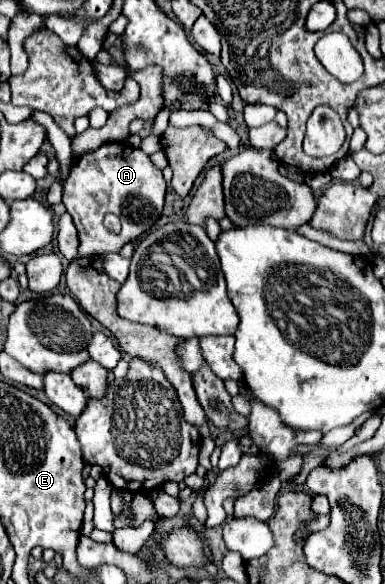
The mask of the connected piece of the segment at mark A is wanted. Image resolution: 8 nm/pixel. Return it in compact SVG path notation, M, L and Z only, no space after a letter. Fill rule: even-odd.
M106 142L94 152L76 160L70 178L64 184L64 206L74 218L80 236L80 256L96 256L104 252L120 252L120 248L146 232L160 216L164 206L166 182L162 170L156 168L150 158L140 150L120 142ZM114 212L122 220L118 234L108 232L102 226L104 214Z

